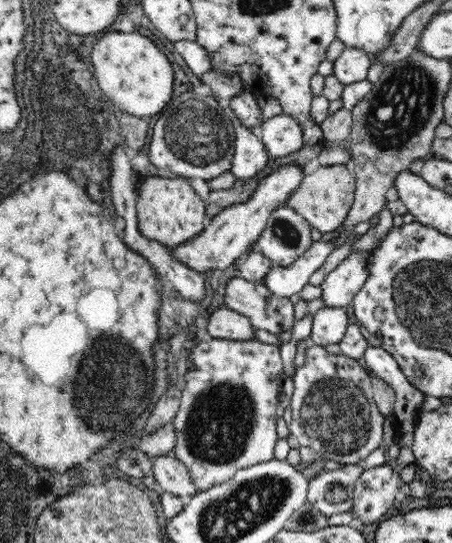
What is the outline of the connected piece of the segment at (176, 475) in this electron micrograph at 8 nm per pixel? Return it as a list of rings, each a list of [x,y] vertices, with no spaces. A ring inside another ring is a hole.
[[[163,455],[151,461],[153,461],[153,477],[157,479],[161,491],[177,497],[185,497],[185,495],[195,497],[199,493],[199,489],[193,485],[187,465],[181,463],[175,455]]]

